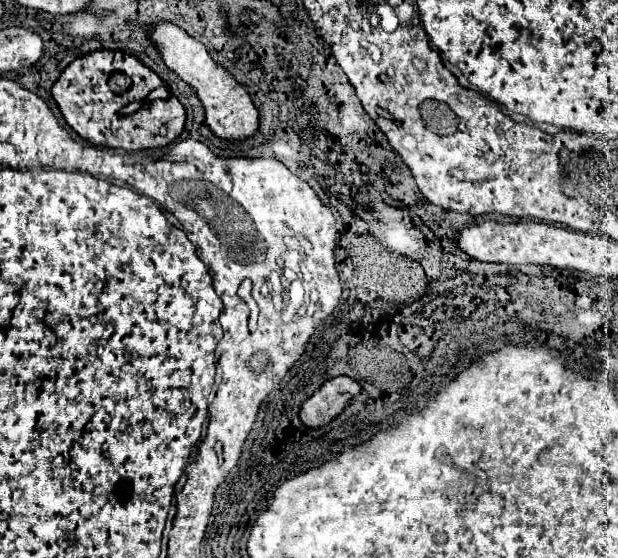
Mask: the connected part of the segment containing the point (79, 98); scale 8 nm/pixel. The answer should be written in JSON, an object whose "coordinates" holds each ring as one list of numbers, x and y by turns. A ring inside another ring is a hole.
{"coordinates":[[97,50,87,56,73,60,59,80,53,84,53,100,57,102,65,122,85,140,109,148,121,150,145,150,161,148,171,144,185,128,185,108,175,96,167,100,155,100,147,104,151,90,163,86,163,80,135,56,119,50],[115,72,123,72,131,78,131,86,125,92,113,92,109,88,109,78],[129,102,141,102,141,110,131,116,119,116,117,112]]}

